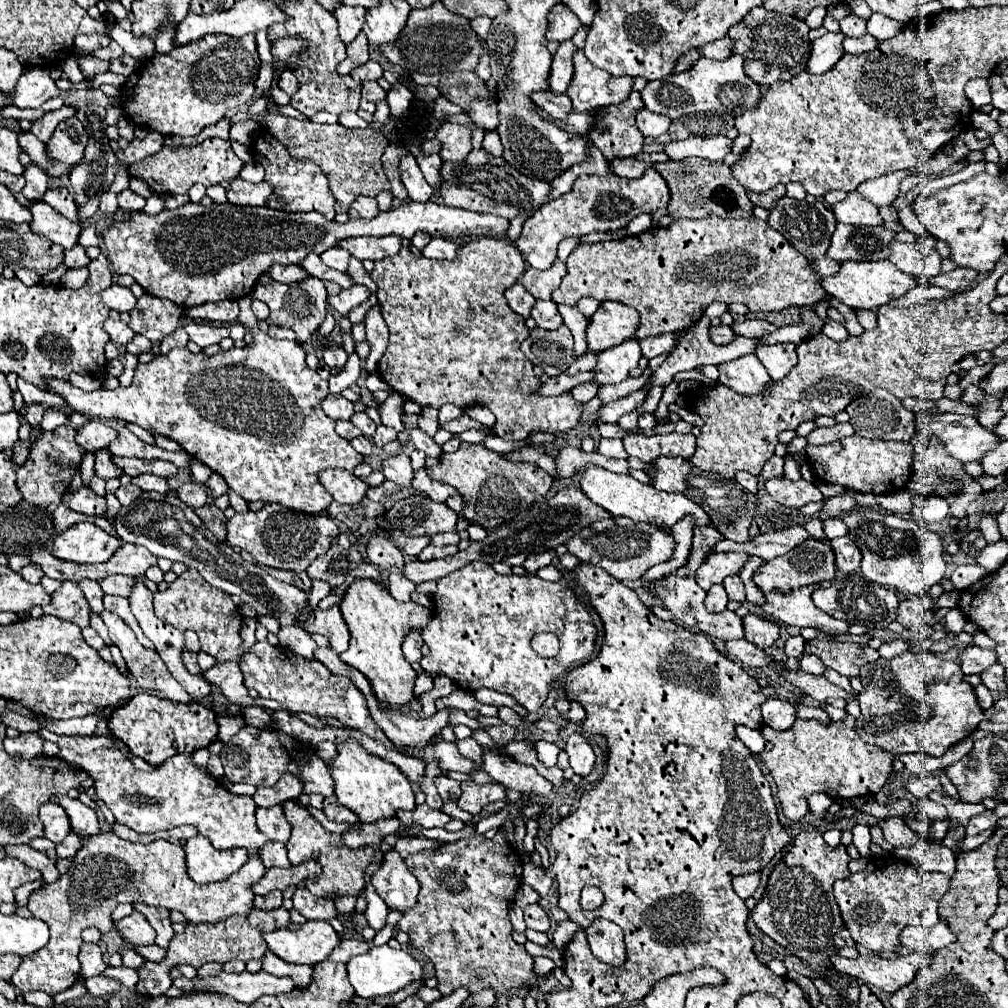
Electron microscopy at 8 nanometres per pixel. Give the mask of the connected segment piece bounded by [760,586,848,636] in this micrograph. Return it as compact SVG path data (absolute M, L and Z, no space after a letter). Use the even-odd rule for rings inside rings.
M806 586L800 588L792 594L778 594L778 592L770 592L766 594L766 604L760 608L764 616L768 618L776 618L782 624L790 624L790 626L810 626L816 628L824 634L848 634L848 622L844 620L836 620L830 614L818 610L812 604L812 592L820 588L820 586Z

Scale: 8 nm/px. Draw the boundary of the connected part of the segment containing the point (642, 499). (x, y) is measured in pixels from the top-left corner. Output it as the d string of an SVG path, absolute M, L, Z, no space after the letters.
M588 468L580 480L580 488L586 492L586 496L606 508L612 516L628 516L634 522L650 522L658 528L672 528L676 522L680 522L684 516L692 516L694 526L714 526L712 518L690 498L678 492L658 492L650 484L638 482L628 474L614 474L604 468Z

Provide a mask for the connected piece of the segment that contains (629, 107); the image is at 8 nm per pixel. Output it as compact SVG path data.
M630 92L630 96L616 106L604 106L604 108L596 108L596 122L588 132L588 138L594 142L596 148L600 148L600 152L604 154L606 160L614 160L614 158L624 158L624 156L634 156L638 152L642 152L644 146L644 136L640 134L640 130L636 128L636 114L638 110L644 108L644 102L640 98L640 92Z

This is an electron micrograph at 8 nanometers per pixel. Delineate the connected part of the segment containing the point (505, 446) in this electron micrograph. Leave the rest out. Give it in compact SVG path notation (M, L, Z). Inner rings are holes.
M489 436L482 443L490 450L497 453L506 453L518 450L518 448L523 448L524 446L530 446L528 439L518 440L518 441L505 441L498 436Z

